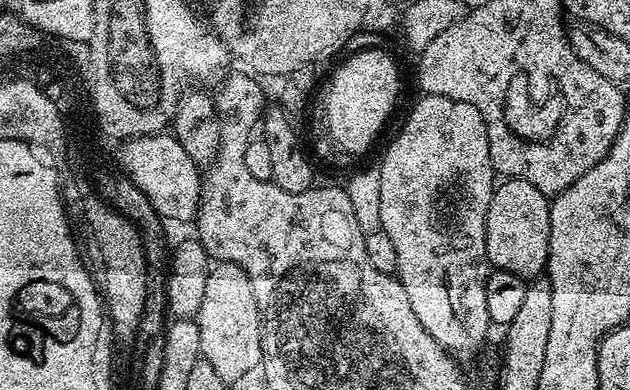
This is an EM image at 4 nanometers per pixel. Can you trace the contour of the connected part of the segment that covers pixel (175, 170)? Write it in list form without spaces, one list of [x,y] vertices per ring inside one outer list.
[[[171,133],[142,135],[126,139],[118,144],[119,163],[122,174],[149,197],[149,205],[164,220],[180,219],[190,224],[199,213],[199,185],[201,171],[189,154]]]

